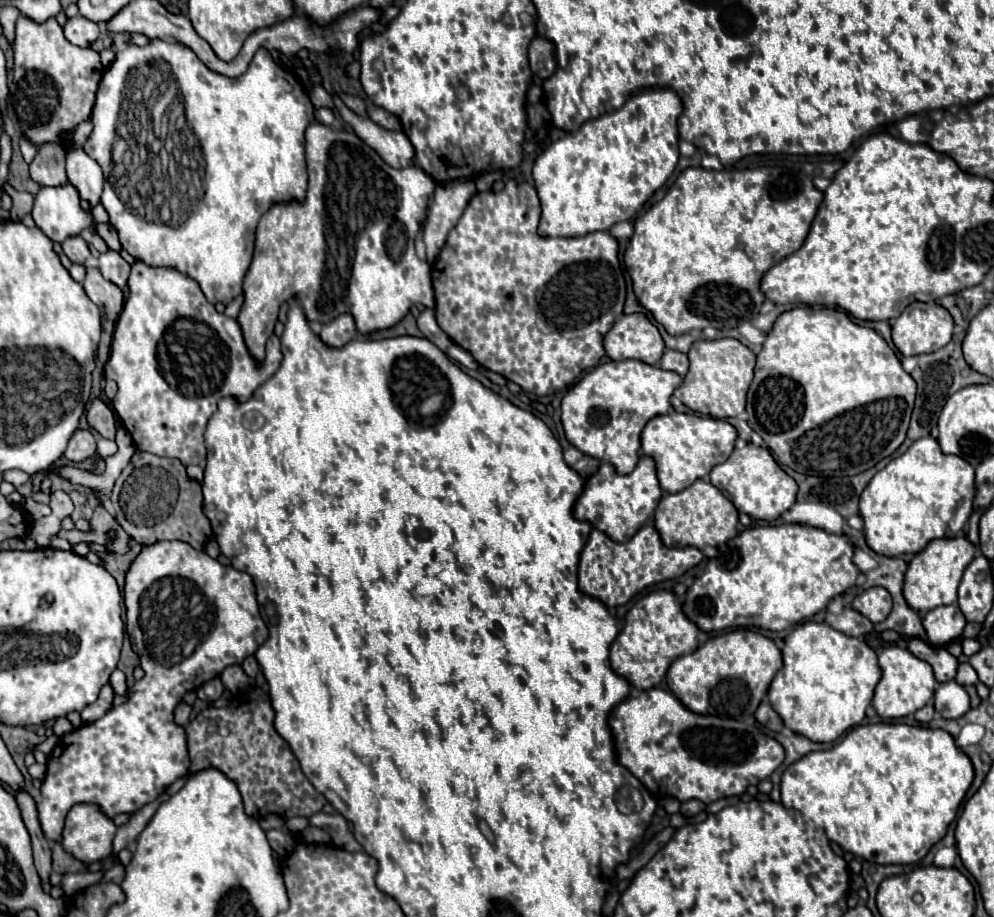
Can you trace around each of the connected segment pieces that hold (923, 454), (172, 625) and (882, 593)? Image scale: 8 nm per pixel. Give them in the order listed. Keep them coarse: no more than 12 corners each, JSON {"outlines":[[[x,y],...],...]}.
{"outlines":[[[917,439],[859,499],[887,557],[955,537],[975,471]],[[183,541],[125,577],[143,679],[59,737],[37,805],[135,813],[187,773],[185,693],[267,639],[253,579]],[[871,587],[853,601],[853,609],[873,623],[891,613],[891,595]]]}

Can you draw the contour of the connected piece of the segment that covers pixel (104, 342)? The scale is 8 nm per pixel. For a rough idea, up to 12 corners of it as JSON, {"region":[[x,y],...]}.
{"region":[[89,267],[83,289],[101,309],[97,359],[109,359],[123,291]]}

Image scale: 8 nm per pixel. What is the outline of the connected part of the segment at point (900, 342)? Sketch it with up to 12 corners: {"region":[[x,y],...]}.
{"region":[[911,303],[893,325],[901,355],[939,351],[953,319],[937,303]]}

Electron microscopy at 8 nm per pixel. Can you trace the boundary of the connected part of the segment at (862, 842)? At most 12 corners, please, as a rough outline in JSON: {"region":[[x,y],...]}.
{"region":[[857,725],[781,803],[881,865],[923,859],[973,783],[943,729]]}

